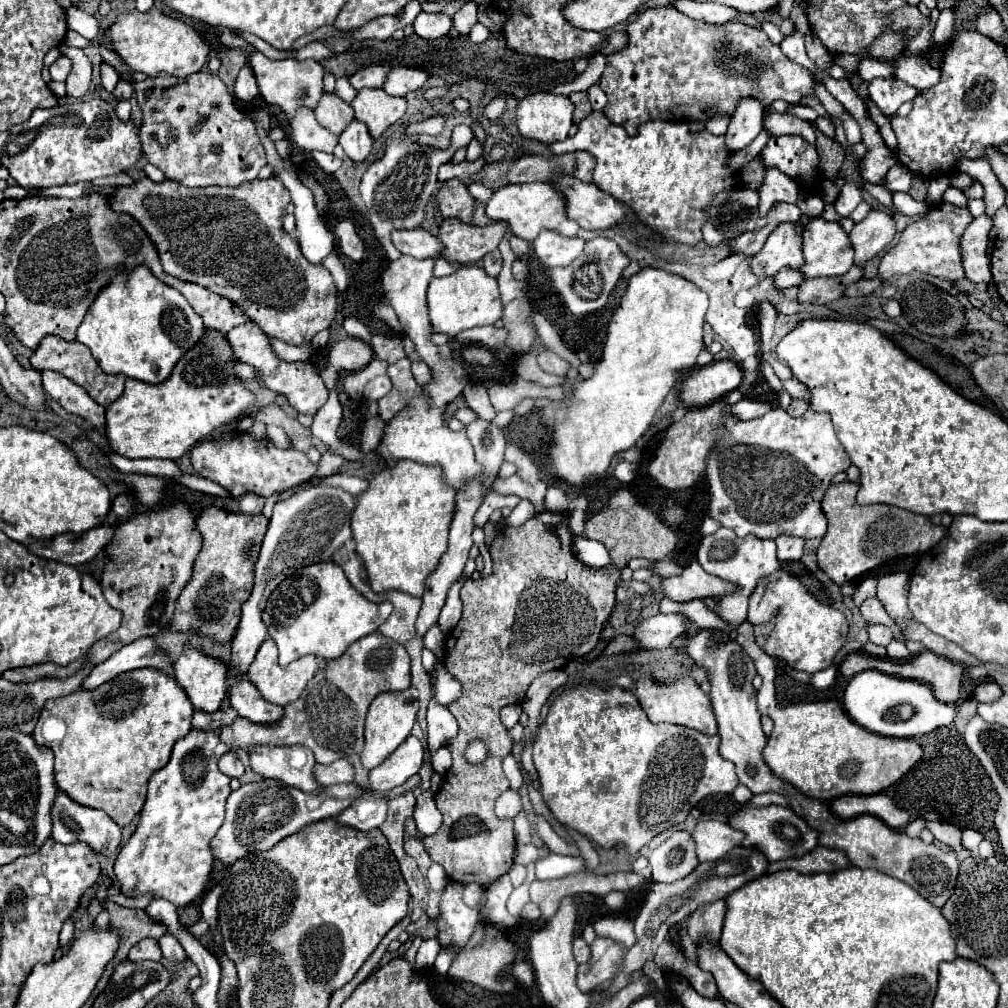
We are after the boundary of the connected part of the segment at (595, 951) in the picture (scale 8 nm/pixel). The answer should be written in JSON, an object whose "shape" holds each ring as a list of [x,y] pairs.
{"shape":[[[595,938],[591,944],[591,958],[589,962],[581,964],[577,970],[577,986],[581,992],[591,992],[597,984],[611,980],[623,962],[627,948],[617,944],[611,938]]]}

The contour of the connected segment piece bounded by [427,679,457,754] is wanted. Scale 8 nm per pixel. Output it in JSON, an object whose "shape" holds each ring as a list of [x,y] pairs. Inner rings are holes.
{"shape":[[[431,679],[431,700],[429,702],[429,710],[427,710],[427,742],[429,742],[429,750],[431,754],[435,754],[437,748],[445,746],[449,738],[453,738],[457,734],[457,720],[453,718],[453,714],[443,708],[435,699],[434,681]]]}

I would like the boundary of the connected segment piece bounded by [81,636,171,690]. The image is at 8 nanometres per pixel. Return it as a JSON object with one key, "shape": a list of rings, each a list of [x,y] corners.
{"shape":[[[147,636],[147,638],[135,640],[131,644],[125,644],[111,658],[93,666],[91,672],[85,676],[81,688],[83,690],[95,690],[97,686],[109,682],[111,678],[115,678],[123,672],[137,670],[137,668],[147,668],[147,666],[165,670],[165,668],[169,668],[169,664],[171,664],[169,658],[165,654],[159,654],[153,638]]]}

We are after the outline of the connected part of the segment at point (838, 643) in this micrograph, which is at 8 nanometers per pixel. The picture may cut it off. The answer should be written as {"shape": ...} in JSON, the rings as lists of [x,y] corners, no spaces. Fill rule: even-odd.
{"shape":[[[777,570],[765,582],[761,582],[757,592],[785,592],[785,600],[775,618],[775,628],[769,634],[763,650],[777,660],[783,660],[787,666],[803,672],[819,672],[831,666],[837,650],[845,643],[849,632],[849,622],[843,612],[837,612],[821,602],[817,602],[799,580],[789,576],[785,570]]]}

